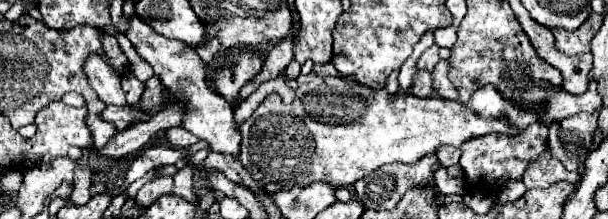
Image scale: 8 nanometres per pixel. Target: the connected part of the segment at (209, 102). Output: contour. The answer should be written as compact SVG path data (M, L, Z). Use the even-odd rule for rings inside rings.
M130 18L130 30L126 32L126 38L134 44L136 52L154 68L154 74L162 80L162 84L168 88L168 92L174 98L180 98L186 106L184 114L184 128L198 136L200 140L208 142L214 152L220 154L232 154L234 158L240 152L240 132L234 124L234 110L232 106L214 94L214 90L206 82L206 68L200 60L200 56L190 50L184 42L170 40L162 34L156 34L150 24L142 22L140 18Z

